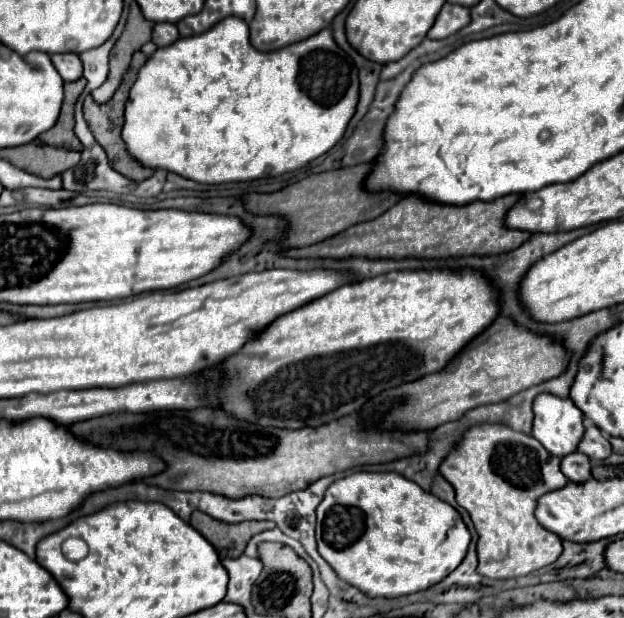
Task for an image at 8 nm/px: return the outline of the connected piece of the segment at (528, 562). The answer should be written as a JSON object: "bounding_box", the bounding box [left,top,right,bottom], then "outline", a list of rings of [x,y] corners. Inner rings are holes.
{"bounding_box":[439,422,567,578],"outline":[[[487,422],[471,426],[443,458],[439,472],[455,488],[457,504],[469,512],[479,534],[477,556],[483,576],[519,578],[559,558],[561,538],[533,518],[539,496],[567,484],[559,462],[531,434]]]}

